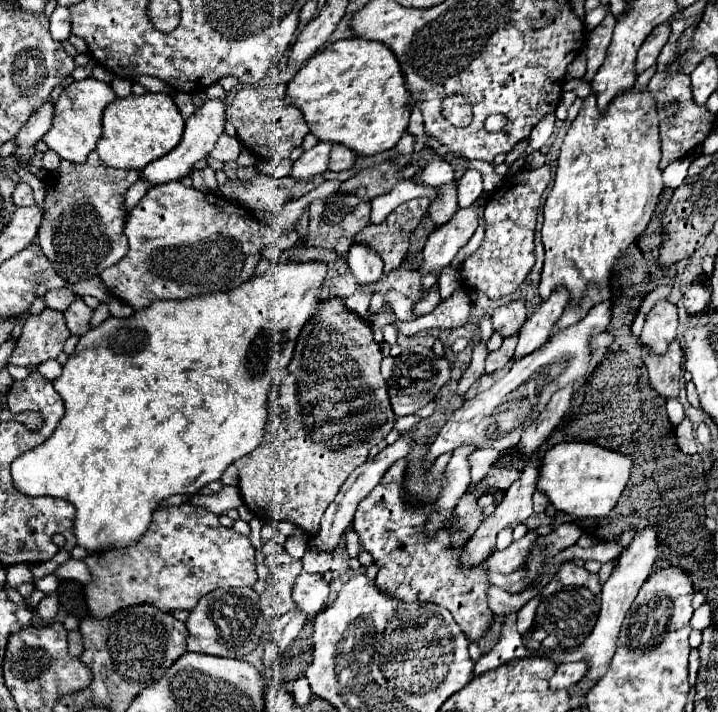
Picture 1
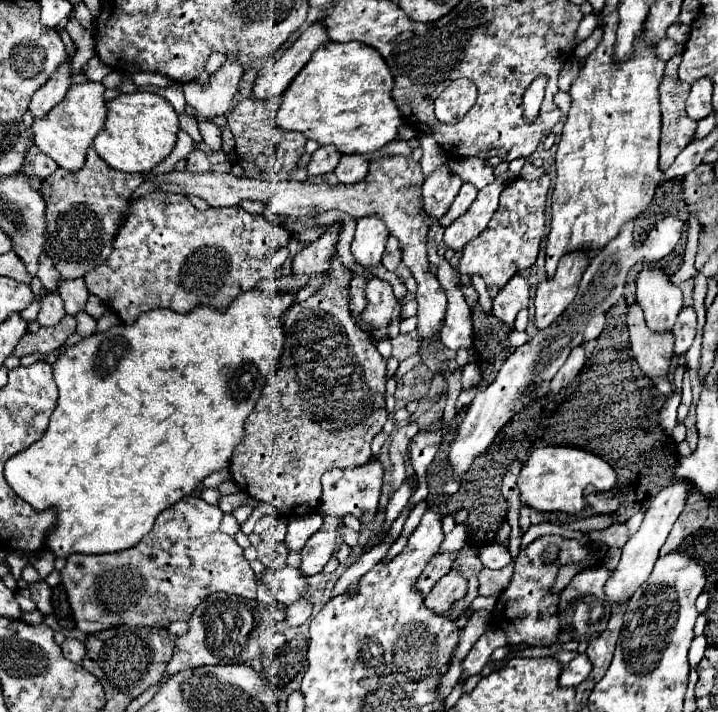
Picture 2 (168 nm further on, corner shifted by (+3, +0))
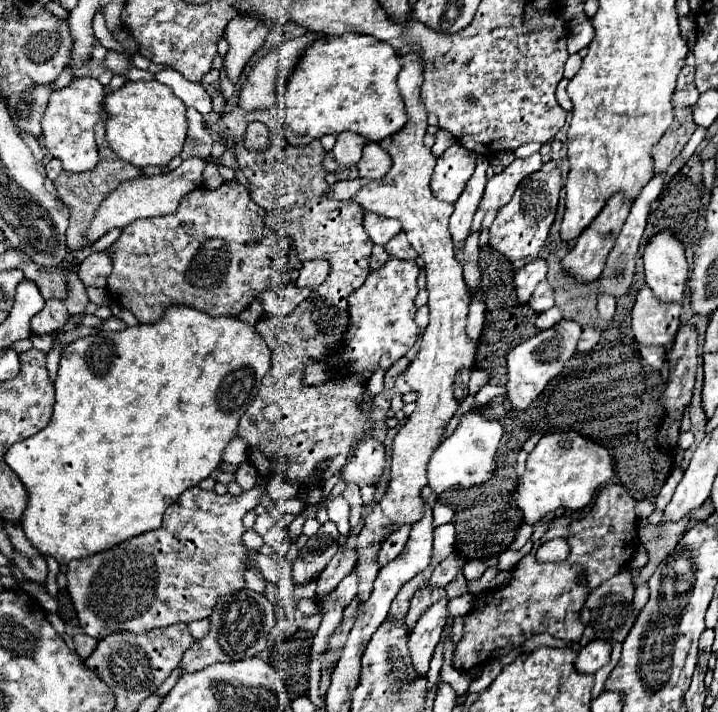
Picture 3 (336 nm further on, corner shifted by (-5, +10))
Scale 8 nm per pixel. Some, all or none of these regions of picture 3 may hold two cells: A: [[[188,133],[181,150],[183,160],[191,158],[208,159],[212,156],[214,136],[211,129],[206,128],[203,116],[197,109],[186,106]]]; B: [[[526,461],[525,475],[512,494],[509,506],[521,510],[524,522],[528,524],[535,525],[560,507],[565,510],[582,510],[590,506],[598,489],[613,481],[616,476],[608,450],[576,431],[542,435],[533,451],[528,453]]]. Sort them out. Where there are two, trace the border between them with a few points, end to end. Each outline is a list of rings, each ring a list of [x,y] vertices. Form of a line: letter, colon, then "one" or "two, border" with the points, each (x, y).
A: one
B: one

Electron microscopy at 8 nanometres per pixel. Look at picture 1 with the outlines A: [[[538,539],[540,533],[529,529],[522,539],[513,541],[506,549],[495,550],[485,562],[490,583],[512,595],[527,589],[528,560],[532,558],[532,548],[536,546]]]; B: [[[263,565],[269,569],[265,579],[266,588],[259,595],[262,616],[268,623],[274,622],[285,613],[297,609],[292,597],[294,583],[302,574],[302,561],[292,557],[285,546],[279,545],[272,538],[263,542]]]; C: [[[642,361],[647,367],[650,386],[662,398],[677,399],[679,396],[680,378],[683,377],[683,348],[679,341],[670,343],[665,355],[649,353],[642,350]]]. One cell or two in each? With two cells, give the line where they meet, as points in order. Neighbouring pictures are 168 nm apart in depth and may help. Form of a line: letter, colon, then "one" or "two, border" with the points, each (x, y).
A: one
B: one
C: one

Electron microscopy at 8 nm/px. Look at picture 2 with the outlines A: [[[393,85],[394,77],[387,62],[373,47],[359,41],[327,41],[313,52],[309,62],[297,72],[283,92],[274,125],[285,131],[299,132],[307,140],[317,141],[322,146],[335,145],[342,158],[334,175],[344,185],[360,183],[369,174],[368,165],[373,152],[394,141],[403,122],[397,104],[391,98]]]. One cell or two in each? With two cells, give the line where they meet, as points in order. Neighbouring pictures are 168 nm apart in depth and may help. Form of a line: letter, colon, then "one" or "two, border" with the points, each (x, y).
A: two, border (342, 154), (360, 153), (369, 158)

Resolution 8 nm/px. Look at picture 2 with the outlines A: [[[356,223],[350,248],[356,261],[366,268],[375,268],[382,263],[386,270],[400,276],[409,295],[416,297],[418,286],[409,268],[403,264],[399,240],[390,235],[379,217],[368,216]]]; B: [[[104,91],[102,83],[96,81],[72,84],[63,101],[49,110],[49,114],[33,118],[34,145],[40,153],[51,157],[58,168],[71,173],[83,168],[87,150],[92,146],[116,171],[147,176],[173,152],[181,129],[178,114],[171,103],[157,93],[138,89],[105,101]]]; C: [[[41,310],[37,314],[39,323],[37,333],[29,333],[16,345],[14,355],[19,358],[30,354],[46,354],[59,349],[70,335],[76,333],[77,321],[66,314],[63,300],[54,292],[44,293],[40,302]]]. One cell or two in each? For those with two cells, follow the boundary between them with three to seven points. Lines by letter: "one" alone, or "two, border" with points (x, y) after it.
A: two, border (390, 235), (382, 252), (382, 262)
B: two, border (106, 101), (104, 124), (92, 140), (92, 145)
C: two, border (65, 313), (56, 324), (40, 328)

